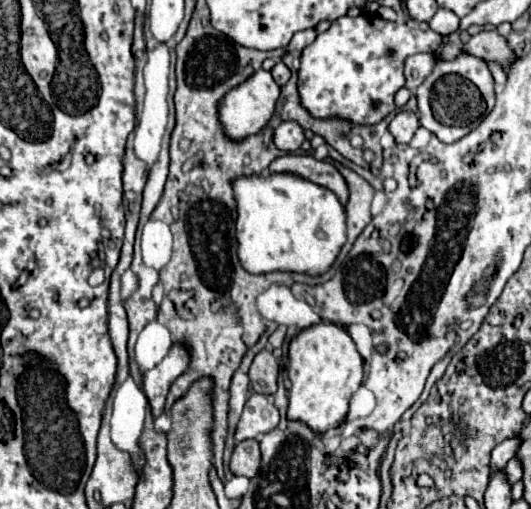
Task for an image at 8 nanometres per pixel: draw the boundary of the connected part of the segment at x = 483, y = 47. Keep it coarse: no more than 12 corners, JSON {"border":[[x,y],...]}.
{"border":[[482,30],[468,40],[468,50],[482,60],[506,66],[514,60],[506,38]]}

